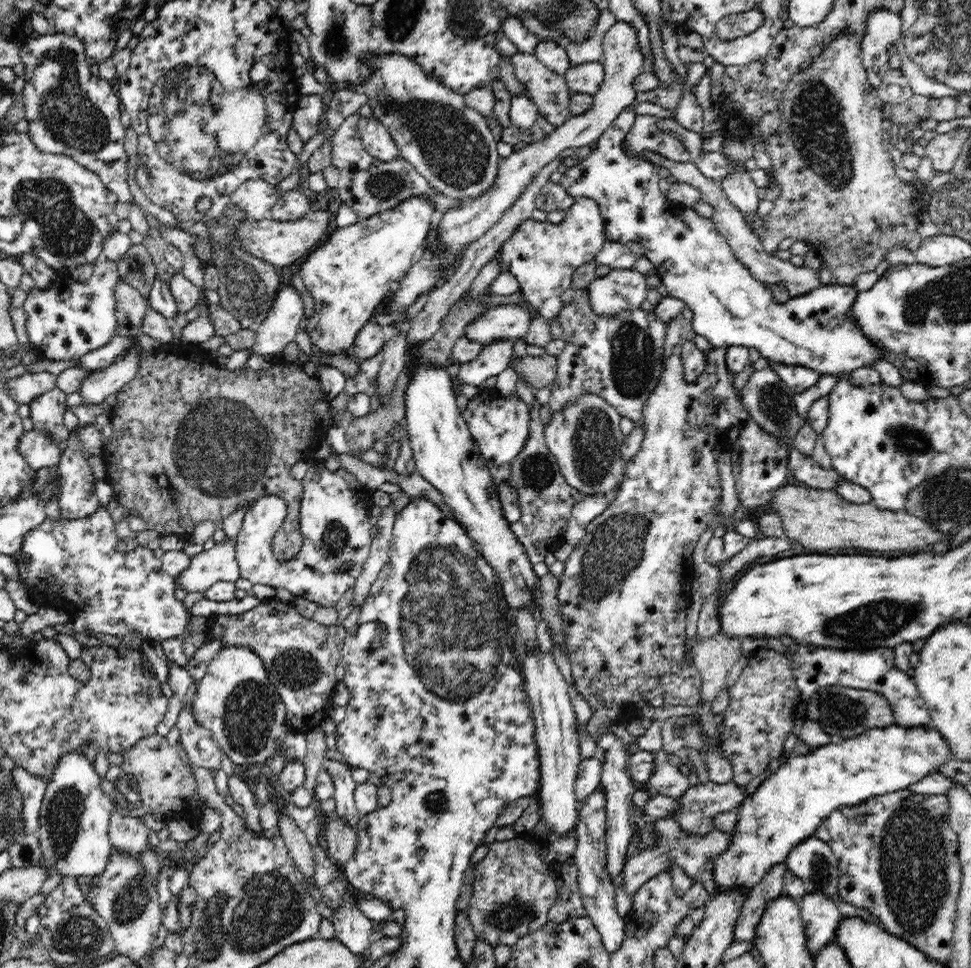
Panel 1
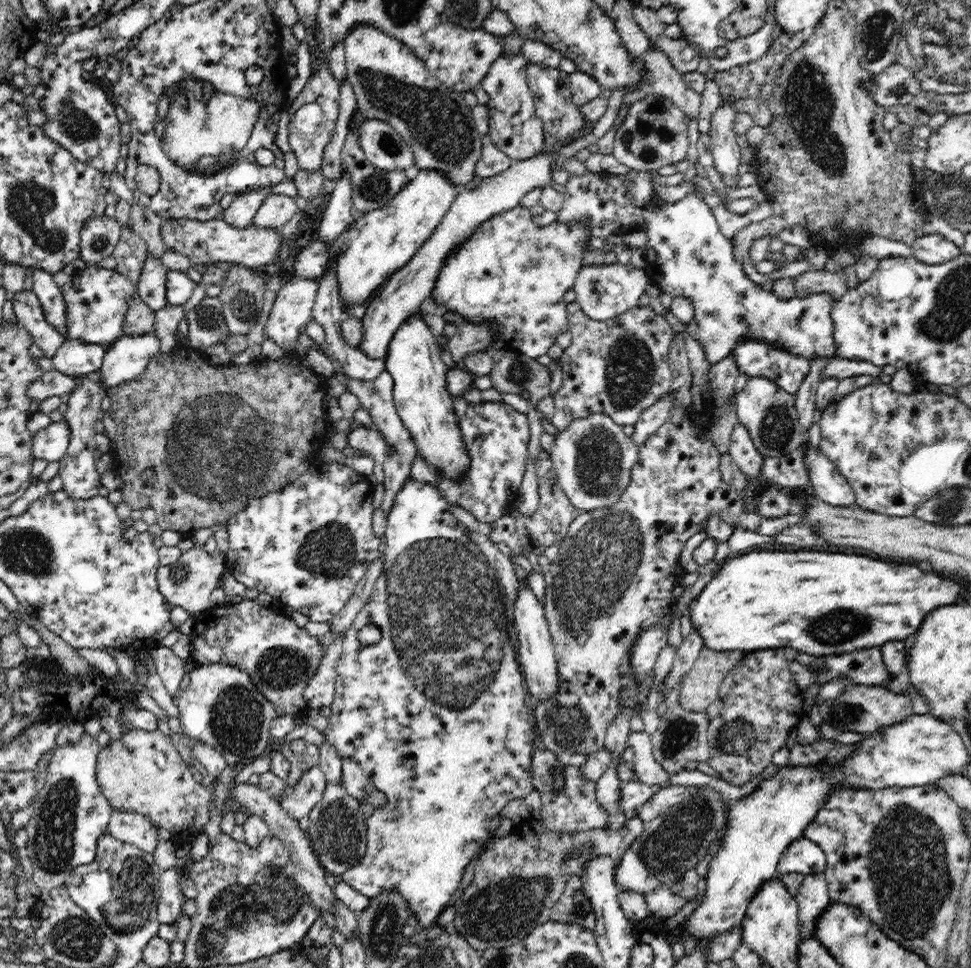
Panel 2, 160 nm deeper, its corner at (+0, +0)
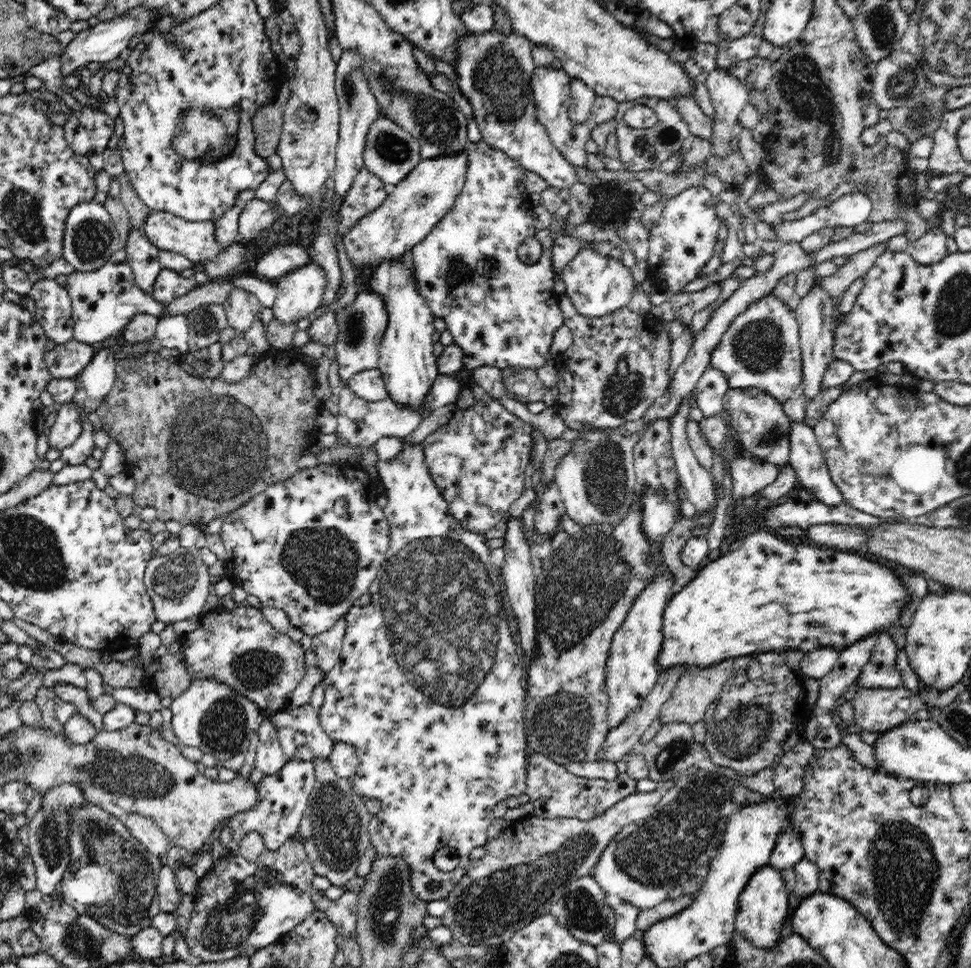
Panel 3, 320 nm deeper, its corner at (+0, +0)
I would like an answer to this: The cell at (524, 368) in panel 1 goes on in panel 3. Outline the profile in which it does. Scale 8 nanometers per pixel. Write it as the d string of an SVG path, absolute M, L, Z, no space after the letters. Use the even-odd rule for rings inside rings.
M508 367L501 370L507 396L511 399L529 403L542 401L546 394L546 386L536 375L536 371L526 368Z

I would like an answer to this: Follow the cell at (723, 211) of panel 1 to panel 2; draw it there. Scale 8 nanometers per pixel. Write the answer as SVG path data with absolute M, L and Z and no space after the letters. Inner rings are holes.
M811 269L795 278L795 296L806 298L813 294L826 293L832 300L842 298L850 287L845 273Z

